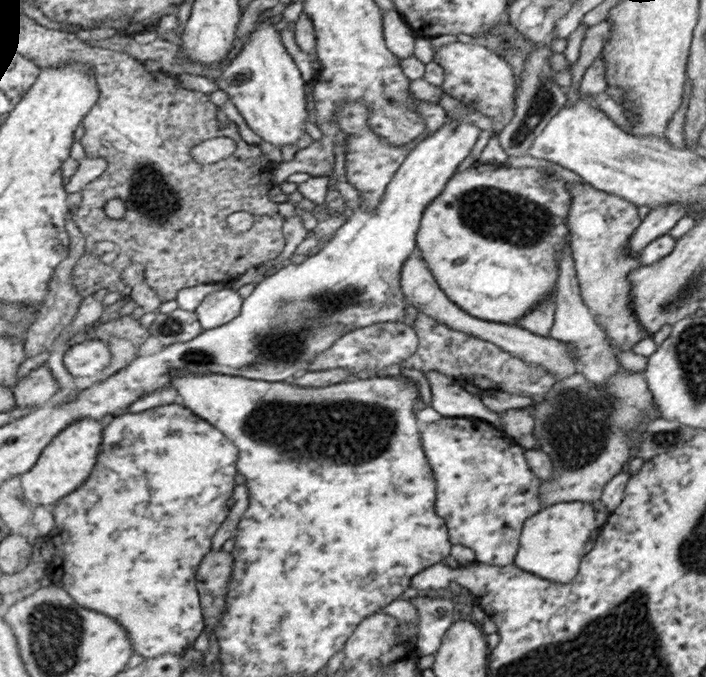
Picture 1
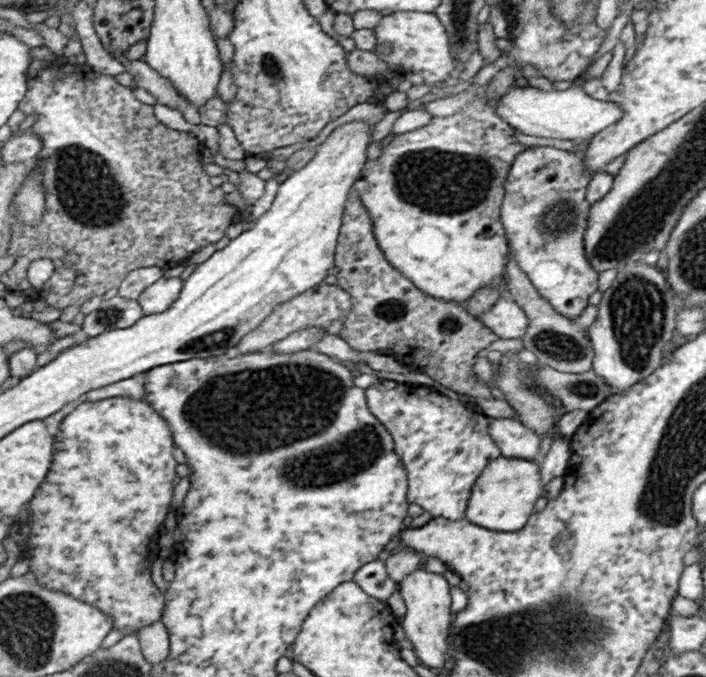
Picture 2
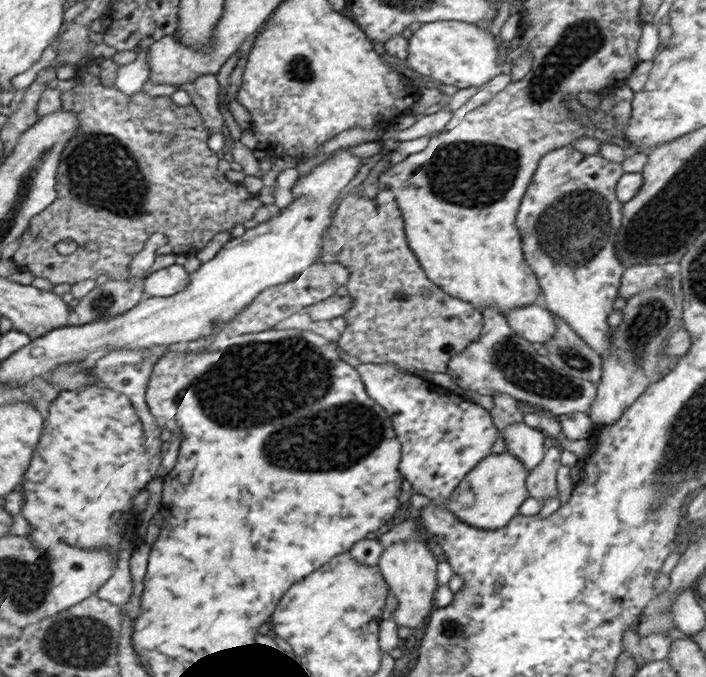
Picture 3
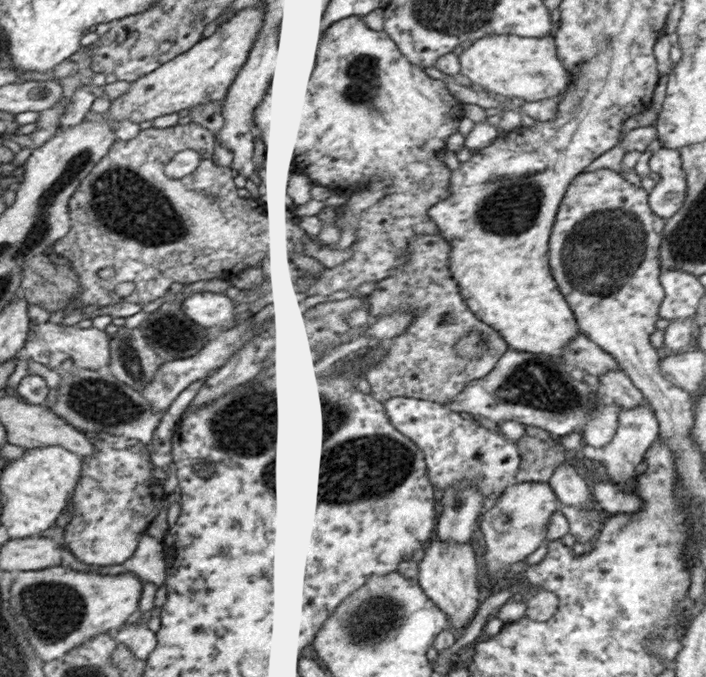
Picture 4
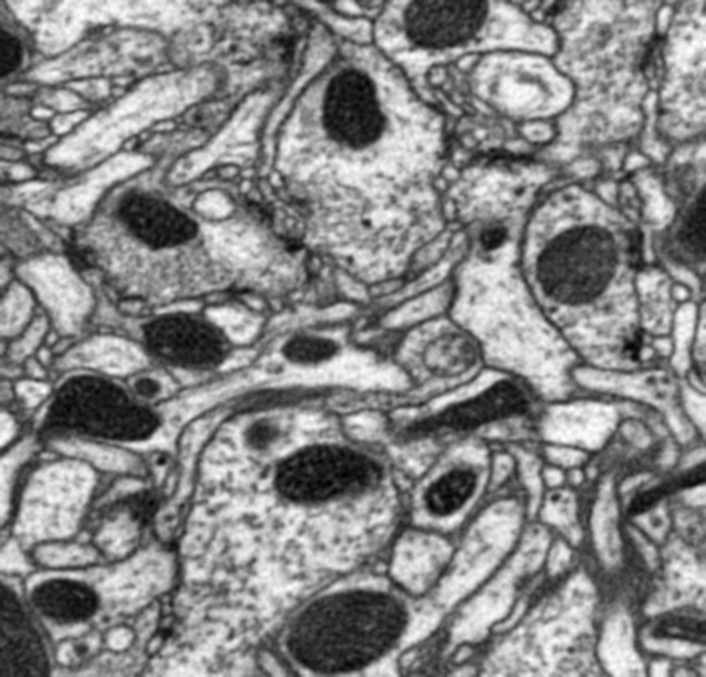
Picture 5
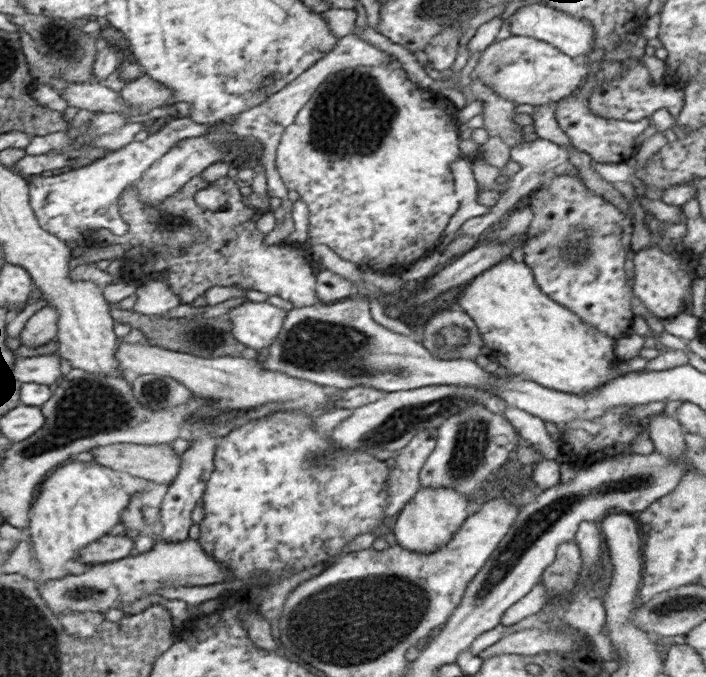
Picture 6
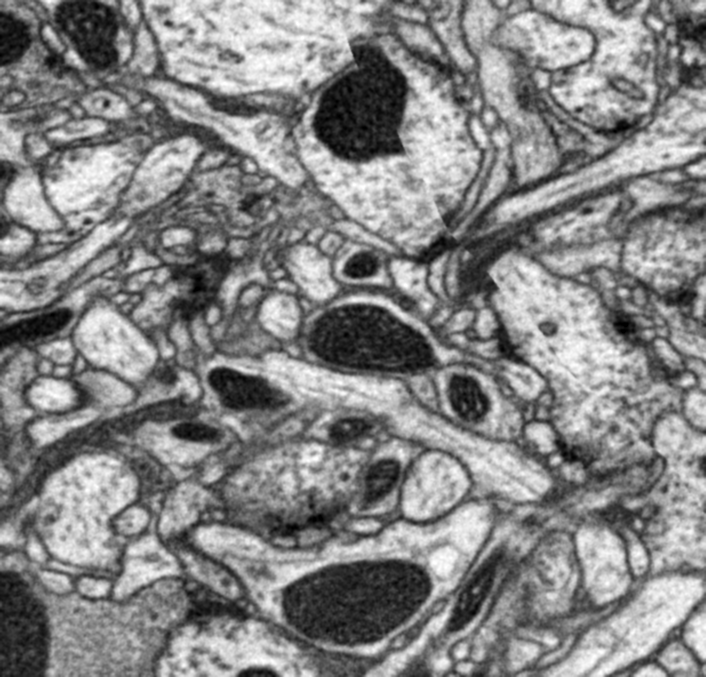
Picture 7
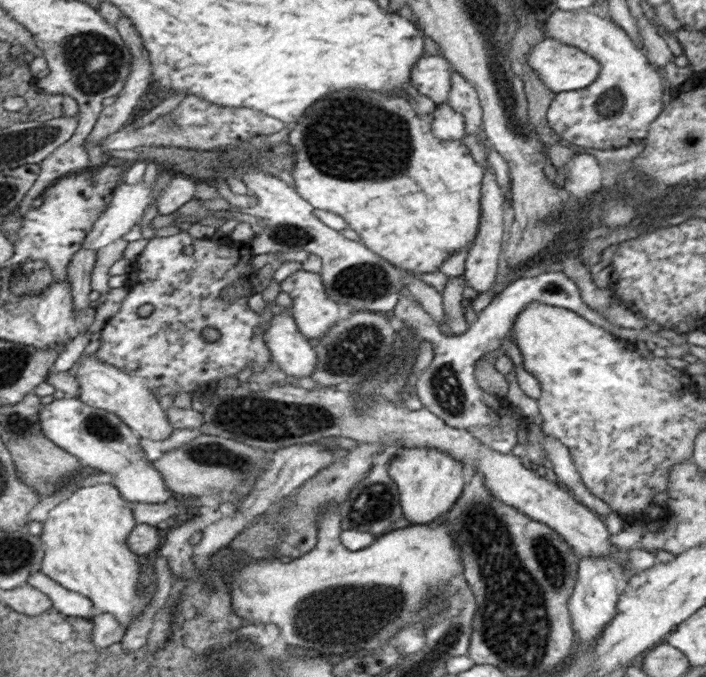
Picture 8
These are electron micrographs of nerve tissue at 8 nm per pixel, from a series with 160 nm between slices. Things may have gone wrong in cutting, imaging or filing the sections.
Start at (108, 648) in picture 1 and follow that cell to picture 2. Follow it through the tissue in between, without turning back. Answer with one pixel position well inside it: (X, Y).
(24, 632)

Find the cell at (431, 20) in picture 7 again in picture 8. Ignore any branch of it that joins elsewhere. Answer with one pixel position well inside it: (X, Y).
(463, 98)

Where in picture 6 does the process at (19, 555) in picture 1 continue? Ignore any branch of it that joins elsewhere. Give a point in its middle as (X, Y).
(109, 549)

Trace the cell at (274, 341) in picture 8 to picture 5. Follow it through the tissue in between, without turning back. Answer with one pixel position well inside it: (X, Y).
(241, 326)

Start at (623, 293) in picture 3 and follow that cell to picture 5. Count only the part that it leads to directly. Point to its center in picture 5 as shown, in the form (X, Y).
(655, 287)

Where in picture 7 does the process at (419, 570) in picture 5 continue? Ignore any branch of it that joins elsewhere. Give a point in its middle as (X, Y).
(437, 483)

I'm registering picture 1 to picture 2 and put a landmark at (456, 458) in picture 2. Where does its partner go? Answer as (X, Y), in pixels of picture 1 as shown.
(502, 497)

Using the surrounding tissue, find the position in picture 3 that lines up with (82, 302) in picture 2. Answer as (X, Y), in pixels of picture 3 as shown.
(81, 279)

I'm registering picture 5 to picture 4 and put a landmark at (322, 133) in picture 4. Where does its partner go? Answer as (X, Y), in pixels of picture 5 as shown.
(308, 141)

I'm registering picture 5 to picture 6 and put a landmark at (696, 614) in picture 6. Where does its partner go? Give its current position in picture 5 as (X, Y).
(683, 634)

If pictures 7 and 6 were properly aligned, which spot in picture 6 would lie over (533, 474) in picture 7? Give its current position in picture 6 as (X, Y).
(528, 485)

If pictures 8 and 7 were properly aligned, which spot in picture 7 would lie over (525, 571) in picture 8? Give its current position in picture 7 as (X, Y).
(528, 560)

